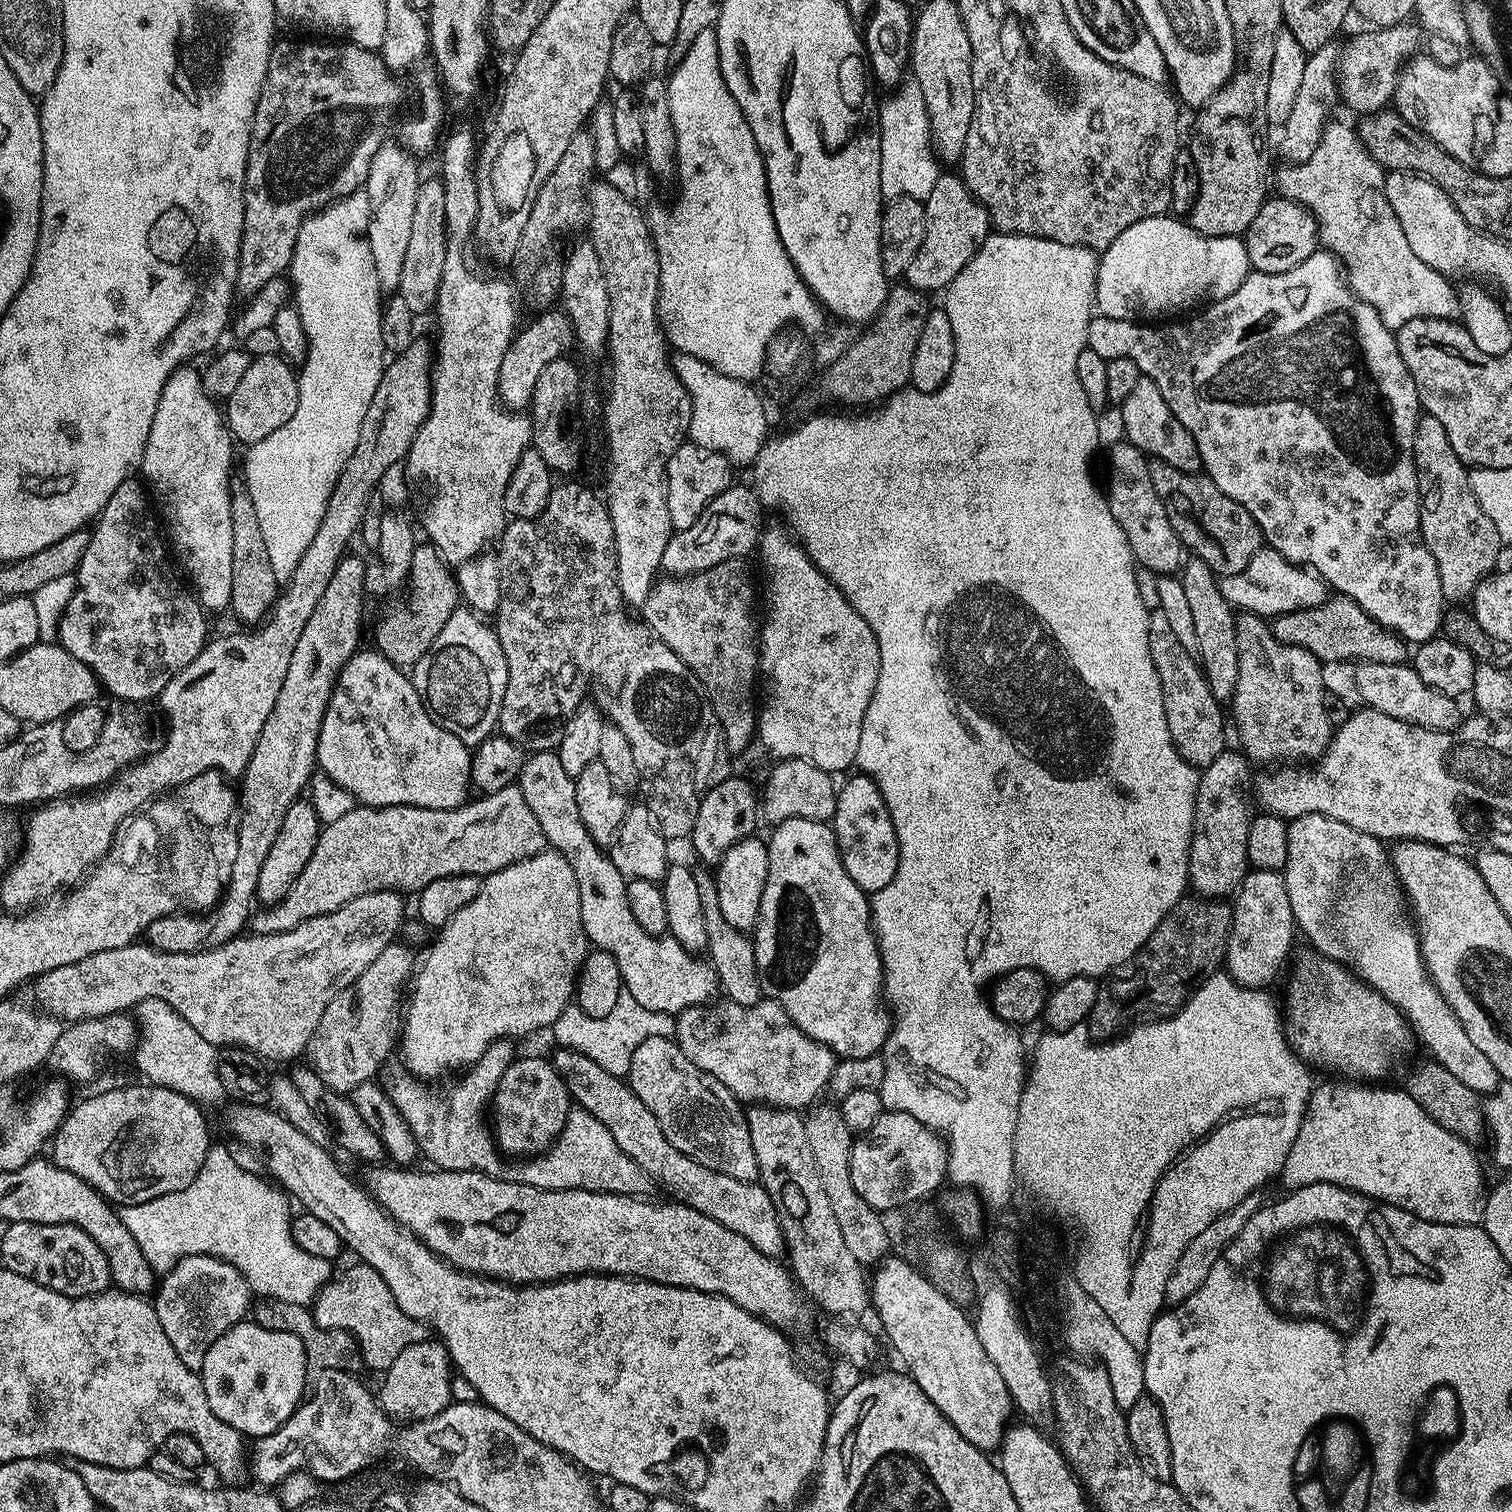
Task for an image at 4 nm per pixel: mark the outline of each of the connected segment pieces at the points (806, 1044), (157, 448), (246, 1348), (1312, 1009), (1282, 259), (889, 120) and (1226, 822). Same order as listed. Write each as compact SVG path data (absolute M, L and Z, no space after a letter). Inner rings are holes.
M762 998L754 1006L735 1004L730 999L716 1003L688 1008L675 1017L674 1039L682 1054L718 1078L741 1102L752 1100L748 1102L793 1110L815 1105L816 1095L827 1085L838 1057L825 1044L807 1036L776 1000Z
M192 366L173 370L166 386L162 386L142 472L148 475L147 483L156 487L161 502L168 507L164 516L172 535L171 551L172 548L176 551L181 566L188 571L201 608L212 613L223 608L225 611L232 603L234 530L230 518L230 481L234 441L225 413L216 409L217 401L204 389L203 375L188 367Z
M241 1322L226 1330L206 1350L199 1374L210 1410L245 1438L269 1436L281 1428L300 1407L304 1384L310 1380L301 1340L292 1333L264 1329L253 1322Z
M1315 950L1308 953L1296 964L1292 972L1293 980L1288 984L1288 1005L1283 1005L1286 1017L1286 1035L1292 1051L1309 1066L1317 1064L1332 1072L1341 1072L1341 1077L1355 1078L1360 1082L1376 1082L1388 1068L1388 1063L1399 1052L1404 1052L1414 1044L1414 1033L1402 1013L1385 996L1368 987L1345 965L1329 960Z
M1265 199L1254 220L1242 234L1248 263L1257 272L1278 274L1300 264L1318 248L1318 225L1307 208L1295 200Z
M915 82L905 83L893 92L896 93L878 108L882 154L880 189L885 198L909 196L924 201L942 174L941 161L932 146L932 123L926 98L922 98L922 90Z
M1226 750L1200 772L1196 787L1196 819L1188 851L1188 882L1200 898L1228 898L1237 891L1250 871L1246 838L1254 815L1248 792L1253 791L1253 765L1243 751Z

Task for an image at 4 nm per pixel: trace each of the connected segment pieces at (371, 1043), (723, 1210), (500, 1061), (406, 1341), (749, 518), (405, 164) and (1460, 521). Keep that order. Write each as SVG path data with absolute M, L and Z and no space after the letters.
M400 943L388 944L347 990L332 999L330 1006L326 1006L326 1014L322 1014L322 1022L318 1022L310 1038L306 1049L307 1067L313 1068L330 1090L351 1094L389 1063L388 1055L395 1044L397 1047L402 1032L400 991L404 983L406 988L413 979L418 964L418 956L416 960L415 954Z
M560 1048L557 1053L551 1057L552 1065L566 1082L569 1096L614 1134L614 1142L618 1142L622 1154L634 1158L657 1189L669 1192L673 1201L706 1214L706 1218L722 1222L726 1230L742 1234L742 1238L746 1238L750 1246L762 1250L762 1254L777 1258L785 1255L784 1235L780 1233L776 1207L763 1184L730 1178L730 1174L715 1172L710 1166L702 1166L702 1162L694 1162L694 1158L682 1154L682 1150L668 1141L658 1118L650 1114L646 1102L634 1095L621 1077L608 1073L586 1054L566 1048Z
M511 1039L495 1040L486 1054L482 1054L482 1058L478 1058L478 1062L461 1075L465 1076L449 1090L448 1097L435 1096L423 1079L413 1076L403 1066L389 1067L383 1073L383 1090L390 1102L398 1106L398 1114L406 1118L406 1124L410 1126L420 1146L423 1159L432 1163L429 1165L442 1172L485 1172L487 1176L499 1177L505 1175L505 1161L496 1146L486 1113L489 1111L492 1095L498 1090L502 1074L506 1074L513 1062L512 1044Z
M356 1262L353 1268L344 1273L333 1275L327 1285L321 1288L310 1308L316 1325L320 1329L347 1332L356 1340L363 1367L373 1368L377 1374L383 1374L406 1350L406 1346L422 1342L426 1338L425 1325L419 1320L412 1320L394 1302L390 1286L369 1264Z
M740 482L733 483L707 504L706 510L694 526L673 533L666 550L663 551L661 569L665 573L678 578L692 575L720 565L726 560L747 557L746 554L755 551L764 532L764 508L756 496L755 489L746 486Z
M385 142L370 162L366 181L370 222L366 239L370 246L370 254L374 254L374 270L378 270L380 290L384 294L395 293L402 282L406 245L410 242L410 230L414 226L414 204L418 202L418 190L422 183L416 160L417 157L403 144Z
M1421 415L1414 434L1414 454L1420 487L1420 533L1438 566L1445 601L1467 601L1477 584L1497 567L1496 559L1502 551L1500 535L1482 506L1478 506L1478 498L1470 490L1469 469L1454 454L1454 446L1450 446L1450 438L1446 438L1446 429L1438 418Z

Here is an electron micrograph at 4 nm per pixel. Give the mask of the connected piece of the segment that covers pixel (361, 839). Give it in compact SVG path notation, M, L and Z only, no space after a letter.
M511 783L504 789L481 795L479 798L481 800L472 798L459 808L446 810L432 810L422 806L358 806L350 810L350 814L338 818L338 822L323 825L318 842L314 846L314 854L310 854L310 862L306 862L294 886L290 886L290 894L286 894L282 902L261 907L251 917L251 931L261 936L294 930L294 926L315 916L330 914L362 894L405 890L404 888L419 890L430 882L447 876L483 878L514 862L522 862L534 854L545 851L546 841L542 834L542 826L538 826L538 818L534 810L530 810L530 802L526 802L519 786Z

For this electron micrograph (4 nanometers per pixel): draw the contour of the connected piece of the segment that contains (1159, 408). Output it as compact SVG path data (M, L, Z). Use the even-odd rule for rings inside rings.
M1141 374L1138 378L1138 384L1134 390L1130 390L1130 395L1119 405L1120 420L1124 423L1124 432L1127 443L1136 448L1141 448L1149 457L1157 460L1170 462L1170 466L1192 470L1197 467L1200 455L1196 449L1196 440L1178 422L1174 410L1166 406L1166 398L1162 398L1162 390L1154 386L1150 377Z

